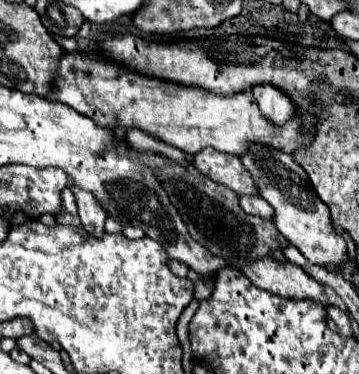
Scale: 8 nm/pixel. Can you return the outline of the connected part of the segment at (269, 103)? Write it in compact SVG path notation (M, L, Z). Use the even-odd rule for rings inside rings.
M272 83L254 85L252 95L256 97L256 101L260 105L260 111L264 115L268 115L268 119L272 119L272 123L276 121L278 125L286 123L292 117L292 111L296 109L292 99L280 87L276 87Z

